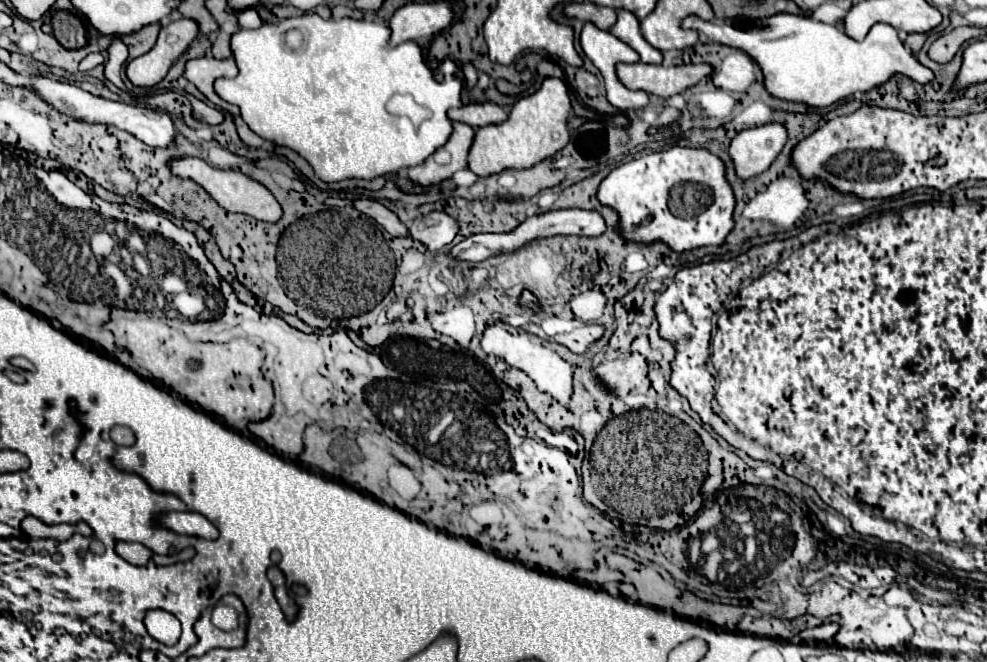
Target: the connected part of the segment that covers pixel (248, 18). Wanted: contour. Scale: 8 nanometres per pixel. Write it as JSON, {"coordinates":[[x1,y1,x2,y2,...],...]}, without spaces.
{"coordinates":[[246,8,246,10,236,12,236,18,238,18,240,28,260,28,262,26,262,18,258,16,258,12,254,8]]}

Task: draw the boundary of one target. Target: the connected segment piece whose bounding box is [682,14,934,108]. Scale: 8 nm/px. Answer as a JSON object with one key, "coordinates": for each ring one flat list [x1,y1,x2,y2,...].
{"coordinates":[[776,14,766,20,756,20,746,28,730,20,706,21,688,16,682,20,682,28,692,28,712,42,746,52,760,66,768,94,788,102,802,102,810,108,832,106,852,92,868,92,894,74,908,76,918,84,934,80,932,70,916,60,898,38,898,32,888,24,876,24,862,42,846,36,838,26,794,14]]}

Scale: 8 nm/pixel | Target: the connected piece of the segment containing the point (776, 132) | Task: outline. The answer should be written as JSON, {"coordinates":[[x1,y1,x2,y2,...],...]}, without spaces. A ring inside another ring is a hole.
{"coordinates":[[766,124,738,132,728,146,728,156,734,162,738,178,746,180,768,170,784,142,786,128,782,124]]}

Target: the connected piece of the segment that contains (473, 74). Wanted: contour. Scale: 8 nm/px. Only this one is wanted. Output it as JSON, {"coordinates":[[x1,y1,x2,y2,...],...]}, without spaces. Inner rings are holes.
{"coordinates":[[464,62,464,64,462,64,462,72,464,72,464,78,466,78,466,88,472,90,472,88,476,86,476,82,478,82,478,72,476,72,476,68,474,68,470,62]]}

